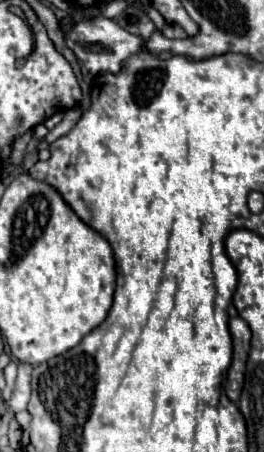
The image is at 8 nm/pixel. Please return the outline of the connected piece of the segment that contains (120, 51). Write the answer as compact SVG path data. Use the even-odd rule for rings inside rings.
M99 16L76 23L74 28L70 30L70 34L66 36L66 46L88 68L88 72L102 74L102 72L118 72L122 68L124 60L128 56L136 54L144 46L144 40L140 40L134 34L126 32L124 28L120 28L114 20Z

